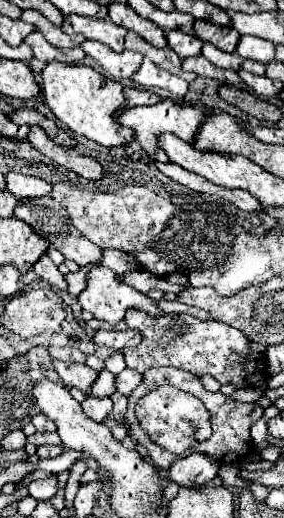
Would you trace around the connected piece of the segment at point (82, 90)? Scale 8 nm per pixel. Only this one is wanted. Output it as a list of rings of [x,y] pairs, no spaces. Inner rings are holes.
[[[53,61],[43,69],[43,97],[47,107],[61,119],[75,135],[87,137],[91,141],[97,141],[103,147],[119,147],[125,143],[131,143],[135,139],[135,133],[127,127],[123,127],[117,121],[117,115],[129,107],[125,93],[131,93],[131,107],[139,105],[155,105],[159,103],[159,95],[151,91],[131,89],[117,81],[105,79],[101,73],[97,73],[91,67],[83,65],[67,65]]]

